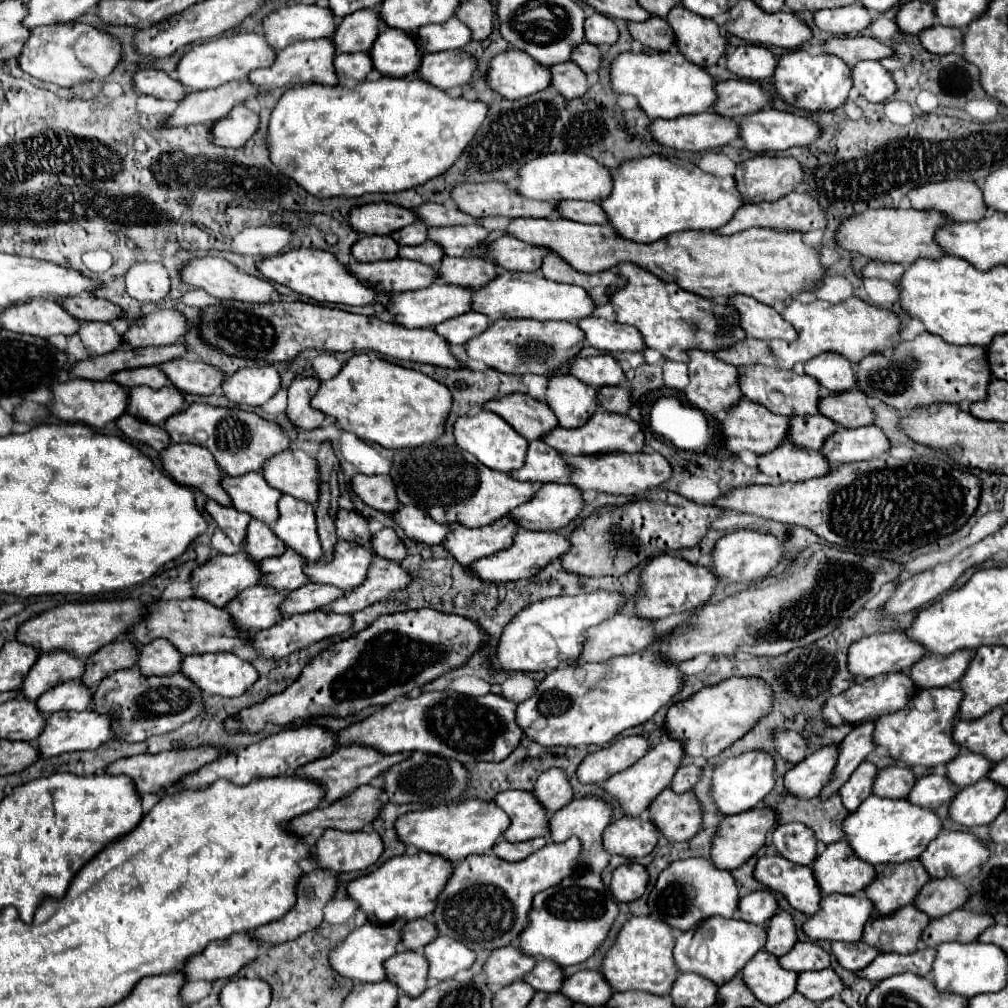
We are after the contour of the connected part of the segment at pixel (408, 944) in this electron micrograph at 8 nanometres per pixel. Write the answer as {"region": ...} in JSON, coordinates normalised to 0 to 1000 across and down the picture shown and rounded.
{"region":[[[416,911],[400,919],[398,937],[406,944],[418,944],[418,940],[422,940],[422,937],[426,937],[432,929],[434,929],[434,923],[430,921],[430,915]]]}

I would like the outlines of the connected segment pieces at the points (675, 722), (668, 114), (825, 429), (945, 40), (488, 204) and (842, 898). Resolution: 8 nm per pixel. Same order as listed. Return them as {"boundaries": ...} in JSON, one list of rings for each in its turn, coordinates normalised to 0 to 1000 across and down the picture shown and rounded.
{"boundaries":[[[[723,673],[715,679],[695,683],[682,694],[664,700],[660,710],[660,728],[678,738],[680,750],[707,752],[729,734],[743,726],[743,722],[765,704],[765,685],[751,673]]],[[[618,52],[606,62],[606,87],[612,93],[626,93],[644,117],[672,117],[678,113],[701,111],[709,101],[709,79],[693,65],[680,60],[674,52],[628,54]]],[[[816,411],[809,413],[787,413],[785,415],[785,429],[783,437],[801,446],[813,446],[814,440],[830,427],[826,417],[820,417]]],[[[928,24],[928,26],[912,32],[914,46],[920,52],[930,54],[930,56],[947,52],[949,46],[953,44],[953,36],[955,36],[955,32],[951,28],[941,28],[941,26],[934,26],[934,24]]],[[[481,181],[481,183],[457,183],[449,187],[449,198],[453,200],[455,208],[471,214],[503,214],[503,216],[545,216],[549,210],[553,210],[553,204],[549,200],[537,200],[523,194],[517,194],[501,181]]],[[[820,887],[814,891],[813,903],[799,913],[797,925],[807,933],[850,935],[864,909],[866,899],[856,887]]]]}

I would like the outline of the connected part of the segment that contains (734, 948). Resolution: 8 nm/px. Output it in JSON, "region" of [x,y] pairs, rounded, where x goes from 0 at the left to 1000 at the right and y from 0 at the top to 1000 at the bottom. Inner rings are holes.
{"region":[[[707,909],[697,913],[691,921],[686,921],[682,925],[676,925],[670,933],[668,940],[668,952],[674,964],[688,964],[701,972],[705,972],[711,978],[717,978],[723,974],[729,966],[735,964],[735,960],[759,938],[759,919],[743,917],[737,913],[727,911],[715,911]]]}

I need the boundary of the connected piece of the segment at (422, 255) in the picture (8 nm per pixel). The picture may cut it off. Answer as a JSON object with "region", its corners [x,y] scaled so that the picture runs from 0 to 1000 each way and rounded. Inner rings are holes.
{"region":[[[422,238],[418,244],[398,244],[396,254],[404,256],[404,258],[414,258],[414,260],[420,260],[420,262],[426,262],[426,264],[434,266],[438,262],[441,250],[430,238]]]}

